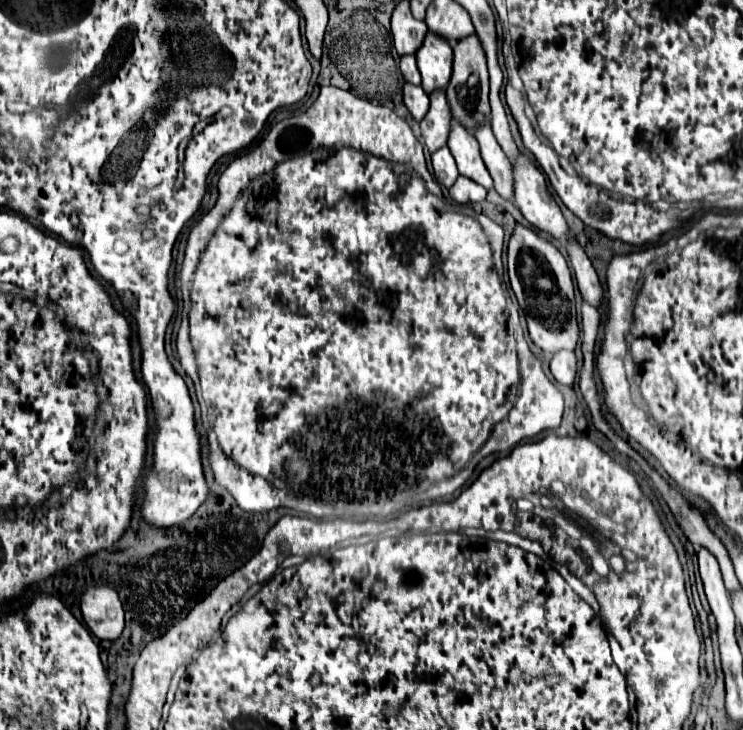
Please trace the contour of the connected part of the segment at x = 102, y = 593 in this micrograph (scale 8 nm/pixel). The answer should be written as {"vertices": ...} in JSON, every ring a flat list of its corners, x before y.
{"vertices":[[91,586,81,596,81,612,87,628,99,640,117,640,125,628,123,606,111,586]]}

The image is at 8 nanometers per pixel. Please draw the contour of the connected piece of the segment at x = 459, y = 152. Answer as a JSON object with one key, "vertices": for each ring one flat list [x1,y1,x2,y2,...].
{"vertices":[[453,122,451,126,451,134,449,134,449,150,457,162,459,174,481,184,483,188,491,190,493,188,493,180,483,164,483,158,479,154,479,144,475,140,473,134,467,134,467,130,463,130,463,126,459,126,457,122]]}

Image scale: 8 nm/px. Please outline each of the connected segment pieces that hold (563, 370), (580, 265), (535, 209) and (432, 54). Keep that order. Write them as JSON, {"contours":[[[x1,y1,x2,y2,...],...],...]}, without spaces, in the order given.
{"contours":[[[563,350,555,356,551,356,549,368,551,368,551,372,553,372,553,376,559,384,565,384,565,386,573,388,575,376,577,376,577,358,575,358,573,352]],[[575,240,567,242,567,252,571,256,571,264,573,264,573,270,575,270,577,288,581,292,581,296,585,298,585,302,589,302,595,308,603,306,603,286,597,278,595,268,591,266,587,254,579,246,579,242,575,242]],[[519,156,517,164,513,166,515,176,515,206,521,210,525,220,549,236,557,238,559,242,567,242,573,236,569,230,557,202,547,190,545,176,535,168,527,156]],[[427,34,423,46,417,52,417,66,423,78,423,90,427,94,447,86,451,78,453,50,437,34]]]}

